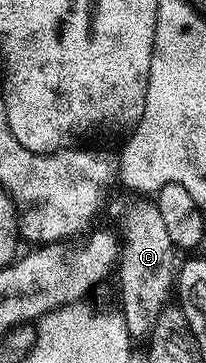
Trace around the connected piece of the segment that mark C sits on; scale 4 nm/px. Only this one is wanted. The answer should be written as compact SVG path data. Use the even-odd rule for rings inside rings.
M137 197L125 211L119 230L119 266L115 275L121 278L121 307L119 313L134 340L144 340L152 332L159 313L167 306L168 295L175 285L175 248L156 202Z

